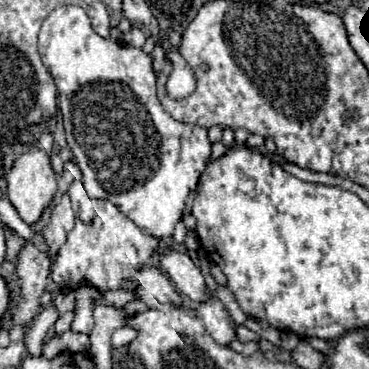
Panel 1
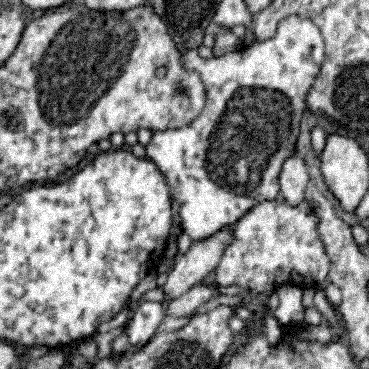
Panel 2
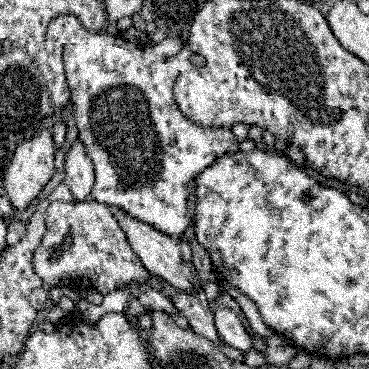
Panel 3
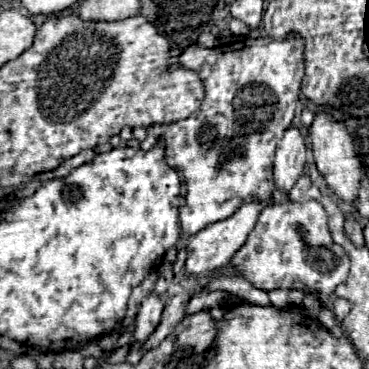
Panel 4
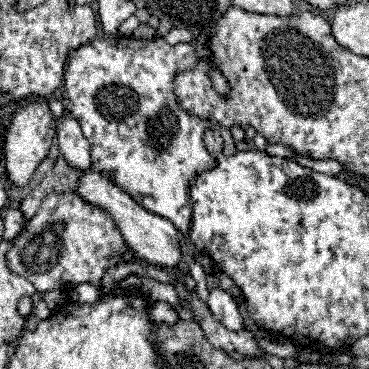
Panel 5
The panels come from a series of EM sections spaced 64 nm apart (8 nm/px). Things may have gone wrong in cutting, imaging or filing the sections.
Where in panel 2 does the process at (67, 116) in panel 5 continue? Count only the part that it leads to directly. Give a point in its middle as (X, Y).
(292, 179)

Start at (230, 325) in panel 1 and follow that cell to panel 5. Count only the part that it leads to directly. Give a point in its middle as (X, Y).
(223, 307)

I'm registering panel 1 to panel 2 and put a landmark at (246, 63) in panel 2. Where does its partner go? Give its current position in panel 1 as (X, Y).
(116, 56)

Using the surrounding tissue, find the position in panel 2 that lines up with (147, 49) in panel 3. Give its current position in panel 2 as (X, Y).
(211, 56)

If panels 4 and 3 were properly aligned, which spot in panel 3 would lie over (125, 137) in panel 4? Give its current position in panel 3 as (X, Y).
(259, 135)

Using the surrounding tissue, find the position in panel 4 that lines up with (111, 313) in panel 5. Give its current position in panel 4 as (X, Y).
(252, 310)

